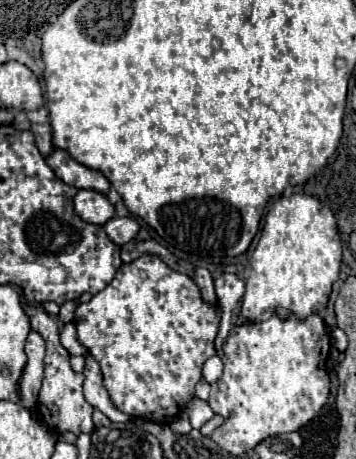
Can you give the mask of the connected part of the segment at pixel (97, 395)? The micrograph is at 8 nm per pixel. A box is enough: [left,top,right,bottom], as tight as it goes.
[85,355,131,421]

